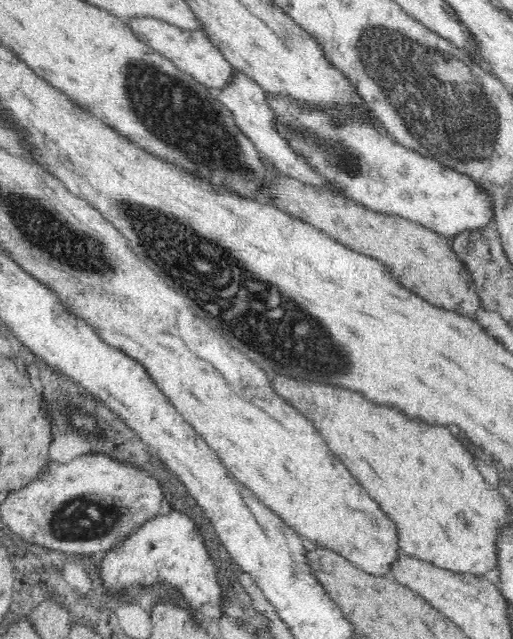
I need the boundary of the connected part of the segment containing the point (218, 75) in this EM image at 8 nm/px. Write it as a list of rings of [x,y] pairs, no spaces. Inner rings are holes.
[[[133,17],[127,19],[134,35],[147,46],[173,62],[181,72],[191,75],[210,90],[220,89],[230,83],[235,68],[221,55],[221,51],[206,37],[201,29],[183,30],[155,17]]]

